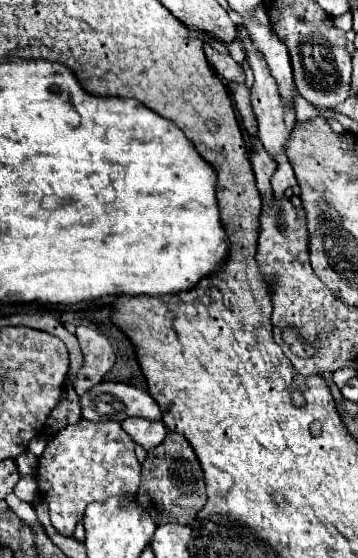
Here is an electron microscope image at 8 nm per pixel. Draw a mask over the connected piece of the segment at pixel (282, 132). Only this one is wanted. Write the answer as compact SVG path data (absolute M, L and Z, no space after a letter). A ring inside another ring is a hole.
M245 27L239 29L239 37L243 39L243 45L247 49L247 59L251 63L251 69L255 73L255 83L253 83L253 89L251 89L251 103L253 103L253 109L255 109L255 115L257 115L257 123L259 123L259 139L265 147L265 151L271 155L271 159L275 159L279 153L285 153L285 145L293 133L293 127L297 123L295 119L295 111L287 109L279 97L279 91L277 91L277 85L275 85L275 79L271 77L269 69L267 69L267 63L263 61L263 57L255 51Z

